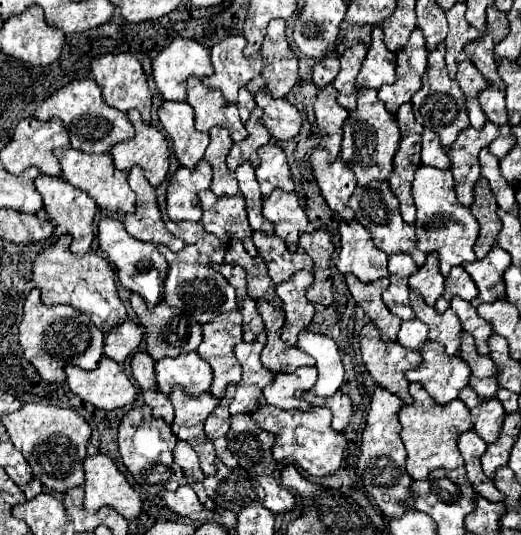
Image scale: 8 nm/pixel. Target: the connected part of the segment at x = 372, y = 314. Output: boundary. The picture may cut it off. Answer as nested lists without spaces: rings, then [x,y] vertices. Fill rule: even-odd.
[[[346,275],[346,285],[356,305],[364,309],[366,317],[380,329],[384,343],[390,347],[392,343],[396,343],[402,319],[392,315],[382,301],[382,291],[388,287],[388,283],[388,279],[378,279],[376,283],[360,283],[354,275]]]

